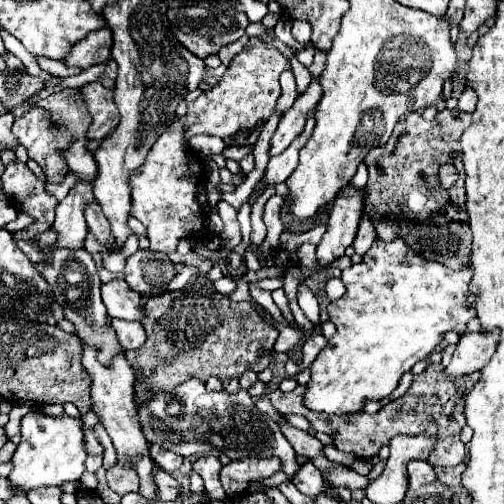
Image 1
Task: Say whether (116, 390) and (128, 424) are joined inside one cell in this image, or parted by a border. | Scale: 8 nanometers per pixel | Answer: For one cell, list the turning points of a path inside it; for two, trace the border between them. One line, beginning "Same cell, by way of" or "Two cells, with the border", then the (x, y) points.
Same cell, by way of (115, 408)

